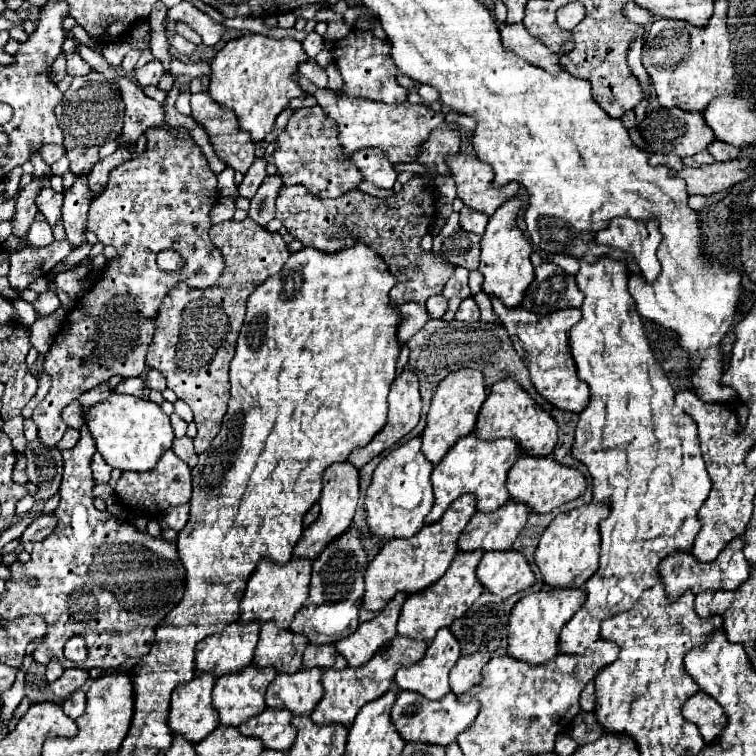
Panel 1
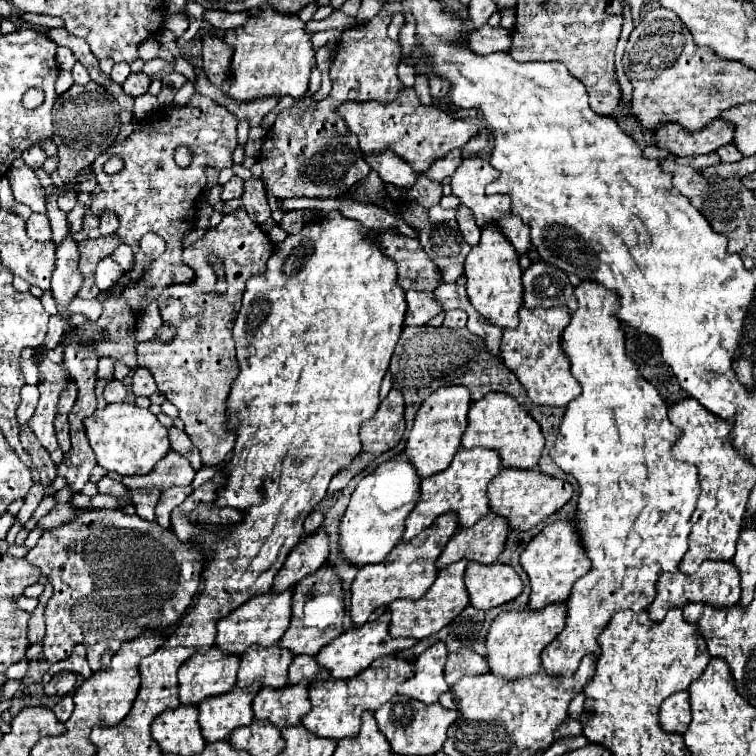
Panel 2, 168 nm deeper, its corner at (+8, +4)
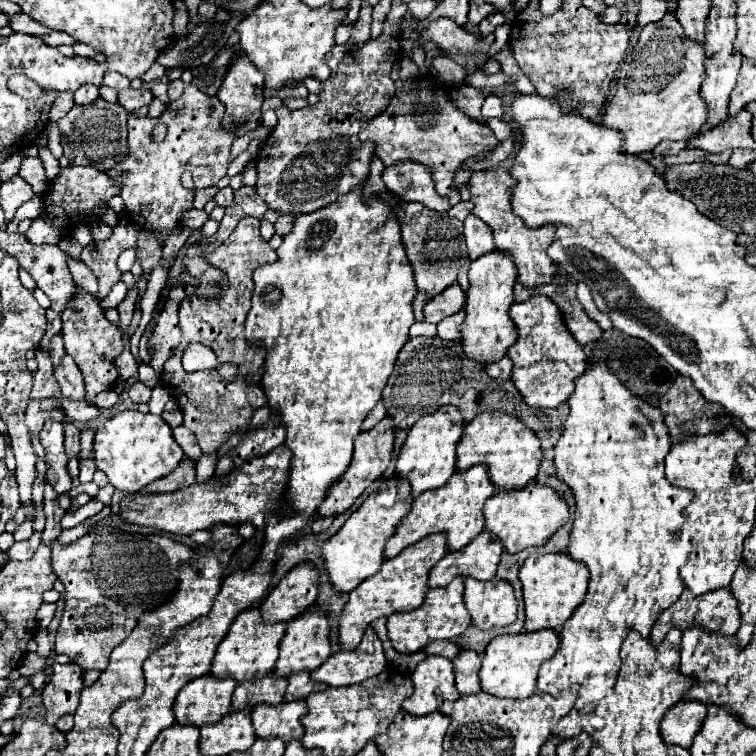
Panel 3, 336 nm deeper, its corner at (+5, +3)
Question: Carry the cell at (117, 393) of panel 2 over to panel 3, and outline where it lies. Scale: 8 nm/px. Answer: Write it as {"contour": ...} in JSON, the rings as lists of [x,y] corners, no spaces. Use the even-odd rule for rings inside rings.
{"contour":[[[104,391],[104,393],[96,395],[96,399],[94,399],[94,405],[96,405],[98,409],[110,409],[110,407],[114,407],[116,403],[118,403],[118,395],[116,395],[114,391]]]}

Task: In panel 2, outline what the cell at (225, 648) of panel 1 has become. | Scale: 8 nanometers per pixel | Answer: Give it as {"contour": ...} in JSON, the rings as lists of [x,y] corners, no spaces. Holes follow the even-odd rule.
{"contour":[[[219,646],[193,654],[179,668],[179,700],[199,704],[207,696],[225,694],[237,682],[239,654],[225,654]]]}

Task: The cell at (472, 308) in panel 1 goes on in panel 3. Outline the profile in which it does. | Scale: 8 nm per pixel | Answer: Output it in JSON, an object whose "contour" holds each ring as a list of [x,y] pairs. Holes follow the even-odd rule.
{"contour":[[[458,311],[456,315],[442,319],[438,323],[438,337],[444,341],[458,341],[460,339],[460,325],[464,321],[464,311]]]}

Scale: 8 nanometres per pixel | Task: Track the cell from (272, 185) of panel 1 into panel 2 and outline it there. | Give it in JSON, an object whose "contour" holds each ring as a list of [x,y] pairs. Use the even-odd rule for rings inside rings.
{"contour":[[[249,178],[245,180],[245,192],[239,200],[231,200],[225,204],[223,214],[235,210],[237,206],[243,206],[249,214],[249,218],[257,224],[263,224],[271,218],[271,208],[267,202],[267,194],[265,194],[265,186],[261,182],[261,178]]]}

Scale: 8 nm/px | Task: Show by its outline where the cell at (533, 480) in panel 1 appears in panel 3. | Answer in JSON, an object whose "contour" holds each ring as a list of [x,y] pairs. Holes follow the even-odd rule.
{"contour":[[[530,483],[516,491],[496,491],[484,505],[486,531],[498,537],[506,553],[518,553],[528,547],[542,547],[568,521],[568,505],[546,485]]]}

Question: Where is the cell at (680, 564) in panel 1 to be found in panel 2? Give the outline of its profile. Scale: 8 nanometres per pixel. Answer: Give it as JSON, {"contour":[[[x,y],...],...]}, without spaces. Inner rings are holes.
{"contour":[[[703,562],[701,570],[697,570],[697,574],[687,576],[681,572],[665,572],[661,574],[661,578],[657,580],[657,596],[653,600],[653,604],[649,606],[649,616],[651,620],[663,620],[667,610],[673,606],[685,606],[689,602],[709,602],[713,606],[733,606],[739,596],[741,596],[741,576],[737,574],[737,568],[733,566],[733,562]]]}

